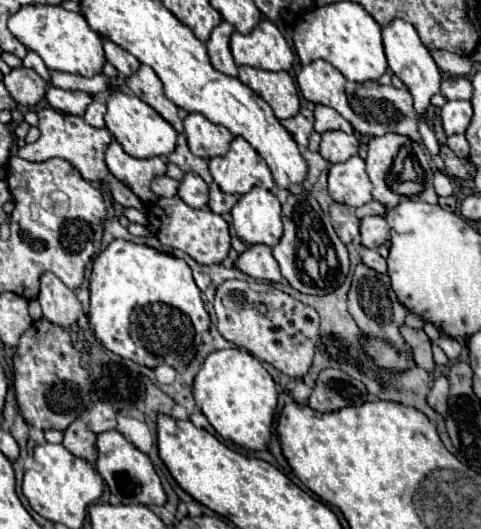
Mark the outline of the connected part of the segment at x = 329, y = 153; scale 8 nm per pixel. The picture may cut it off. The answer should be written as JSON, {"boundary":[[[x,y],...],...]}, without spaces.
{"boundary":[[[331,130],[331,132],[323,134],[321,156],[331,164],[349,160],[351,156],[357,154],[357,150],[359,150],[359,140],[351,134],[345,134],[339,130]]]}

